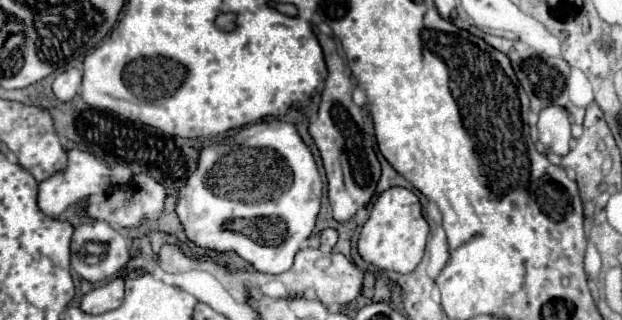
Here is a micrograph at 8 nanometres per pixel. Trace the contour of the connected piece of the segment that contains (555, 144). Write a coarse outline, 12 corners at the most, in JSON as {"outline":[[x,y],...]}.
{"outline":[[564,107],[540,111],[538,139],[558,153],[570,151],[570,119]]}

